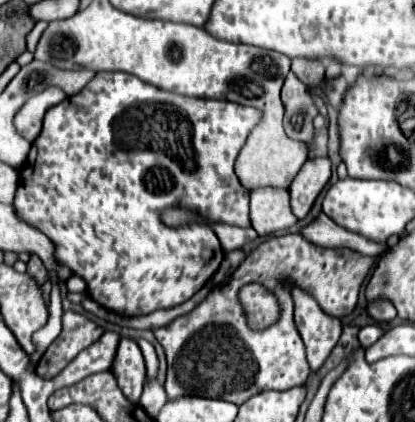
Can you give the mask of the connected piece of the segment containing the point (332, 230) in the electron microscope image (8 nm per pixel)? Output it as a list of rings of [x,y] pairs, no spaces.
[[[321,213],[313,223],[303,227],[301,233],[305,233],[315,245],[349,247],[349,249],[359,251],[361,255],[367,255],[367,257],[379,257],[387,249],[385,243],[375,243],[359,233],[353,233],[353,231],[337,225],[325,213]]]

